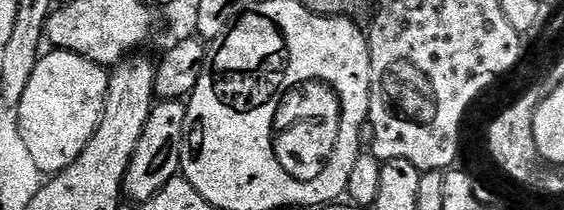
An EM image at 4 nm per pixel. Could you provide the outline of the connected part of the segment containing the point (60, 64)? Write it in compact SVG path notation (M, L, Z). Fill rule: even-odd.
M57 48L49 52L51 54L43 53L39 57L36 72L32 72L32 80L28 80L28 89L24 91L16 108L20 136L24 136L24 144L28 147L32 161L44 176L59 174L80 156L80 152L84 152L100 124L106 103L106 90L110 87L107 71L92 60Z

